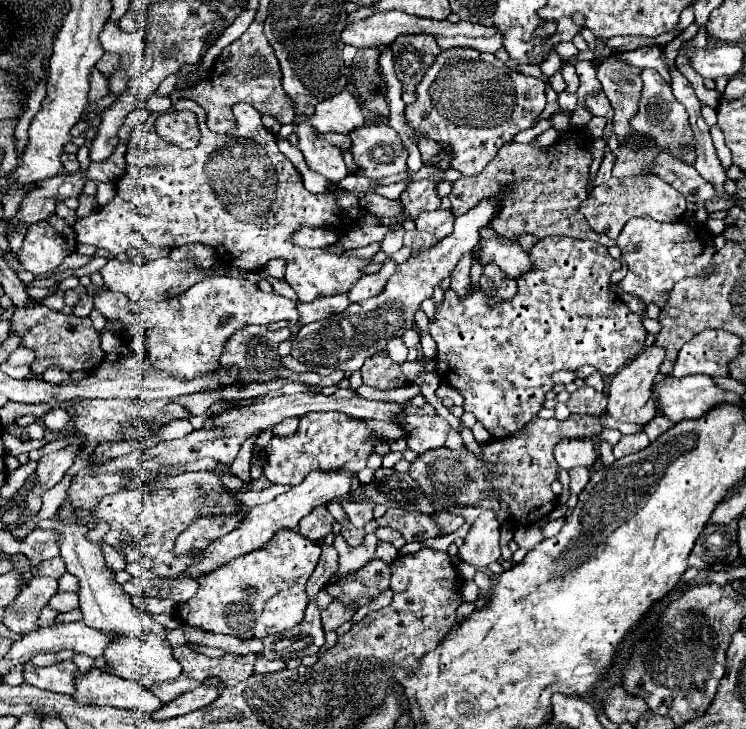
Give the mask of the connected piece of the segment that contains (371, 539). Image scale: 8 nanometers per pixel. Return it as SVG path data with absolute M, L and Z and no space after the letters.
M341 533L335 535L334 547L336 547L338 553L340 553L340 559L338 559L340 569L338 569L336 575L330 577L328 583L336 583L340 577L352 575L352 573L356 573L358 567L366 565L366 563L372 559L372 555L374 555L376 543L378 543L378 539L376 539L374 533L372 533L372 535L366 535L366 543L364 543L362 547L350 547L350 545L346 545L346 541L344 541Z

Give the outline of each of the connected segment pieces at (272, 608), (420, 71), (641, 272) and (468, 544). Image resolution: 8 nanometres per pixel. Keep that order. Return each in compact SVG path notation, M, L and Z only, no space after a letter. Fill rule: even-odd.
M276 531L274 537L256 551L250 551L248 555L236 557L228 561L224 567L218 567L210 573L204 573L198 577L198 591L192 599L178 605L176 615L182 623L198 627L208 633L222 633L222 635L234 635L240 639L264 639L268 635L280 633L284 629L290 629L298 625L304 619L304 611L308 605L306 597L306 581L310 579L312 571L316 569L320 559L320 547L310 541L308 537L296 533L296 531ZM248 587L254 587L256 593L250 595Z
M398 35L392 43L394 69L404 91L414 91L428 67L440 55L440 47L432 35Z
M636 217L630 219L616 245L622 251L624 261L628 263L626 277L618 283L624 293L640 297L646 305L656 303L660 309L666 307L668 295L672 287L684 277L706 277L716 271L716 263L712 261L714 235L704 225L696 225L696 229L684 221L676 223L660 223L652 217Z
M482 511L480 517L472 523L468 535L464 537L464 545L458 547L460 557L474 565L486 567L492 561L500 559L500 521L496 511Z

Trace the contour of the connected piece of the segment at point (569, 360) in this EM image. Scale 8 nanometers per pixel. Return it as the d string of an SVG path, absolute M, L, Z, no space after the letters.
M546 237L532 247L530 255L536 269L518 279L518 293L512 299L490 305L478 285L470 285L462 299L448 289L428 327L430 337L436 341L436 373L464 397L464 411L472 411L494 439L518 433L538 415L544 407L546 393L554 387L552 375L556 371L576 371L582 365L594 365L602 375L616 375L620 367L644 349L646 341L646 329L640 317L610 289L608 267L622 265L608 255L604 245L570 237Z

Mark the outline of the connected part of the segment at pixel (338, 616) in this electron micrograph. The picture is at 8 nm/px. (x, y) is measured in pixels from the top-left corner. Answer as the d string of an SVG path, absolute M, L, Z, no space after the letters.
M342 599L332 601L330 607L326 611L322 611L322 627L324 627L324 631L338 629L342 623L350 621L354 613L356 613L354 605L346 605Z

